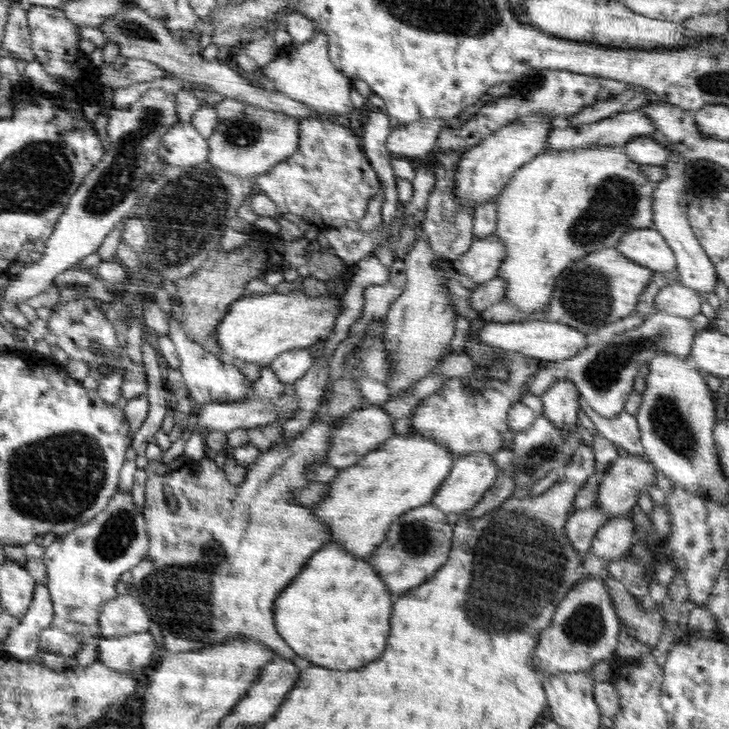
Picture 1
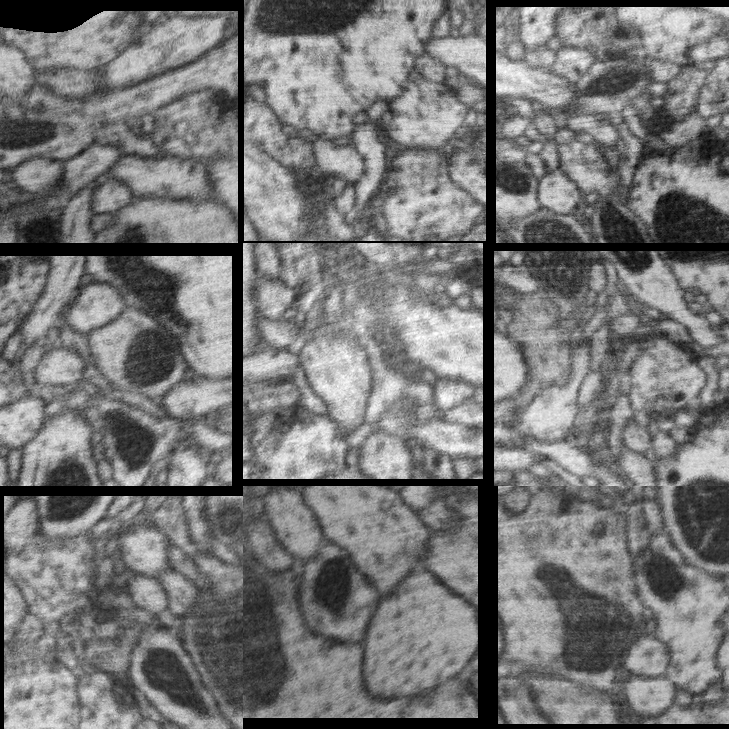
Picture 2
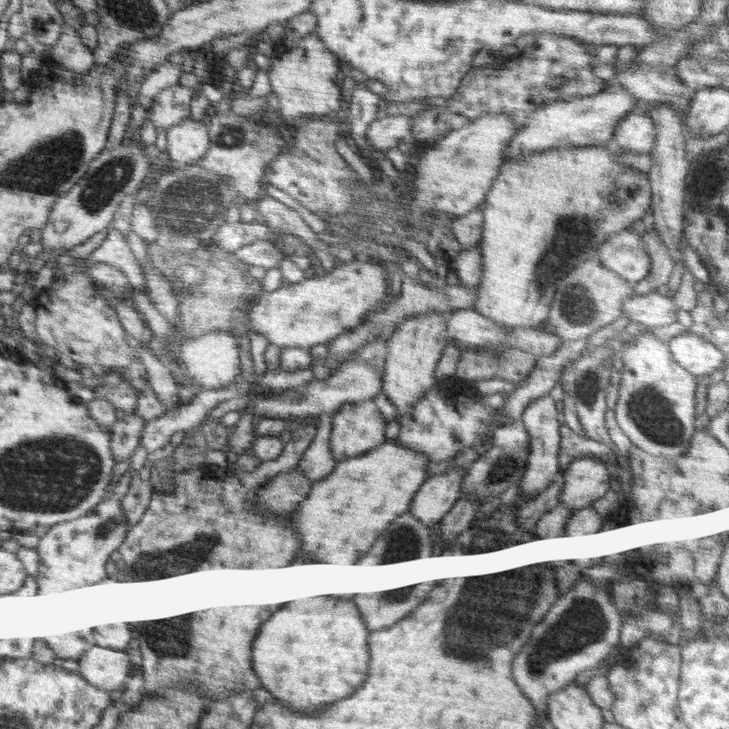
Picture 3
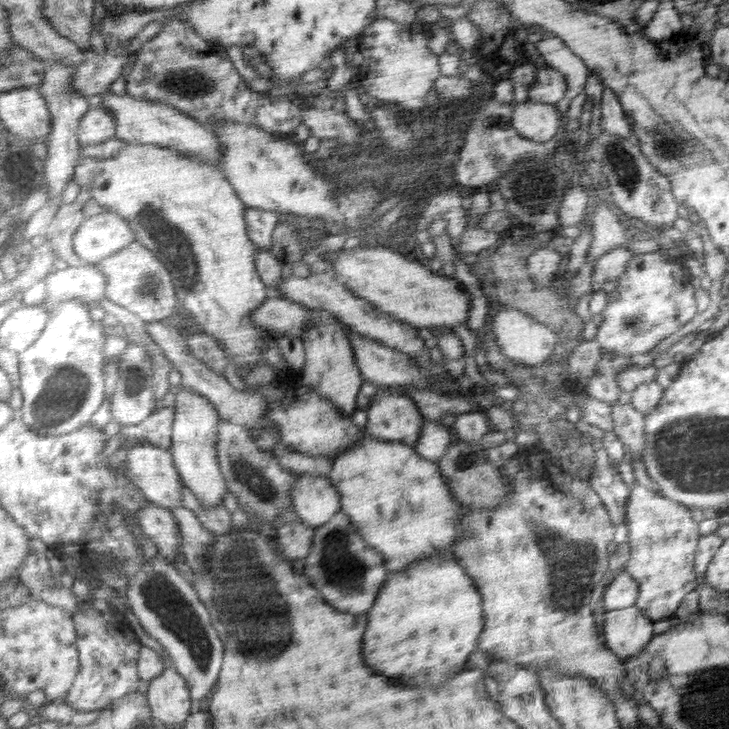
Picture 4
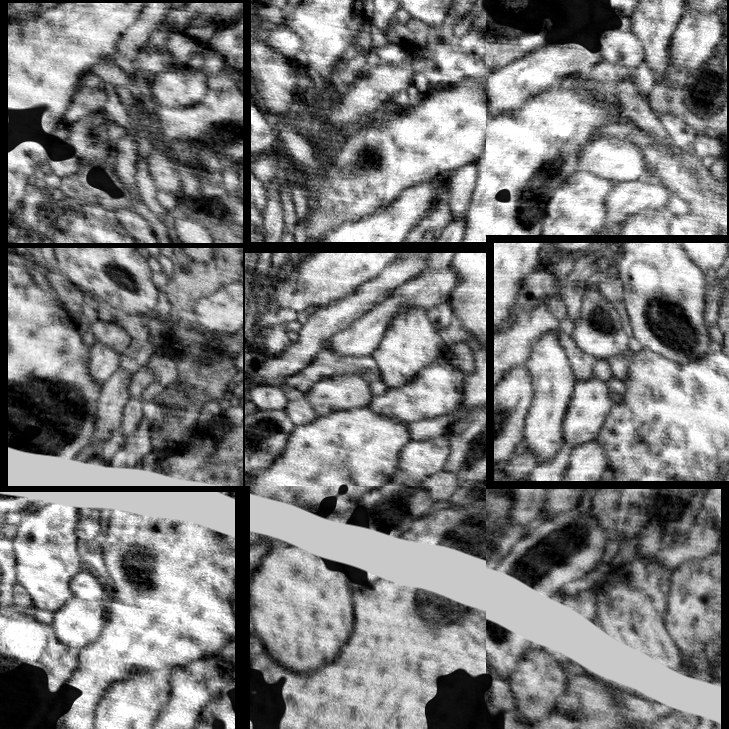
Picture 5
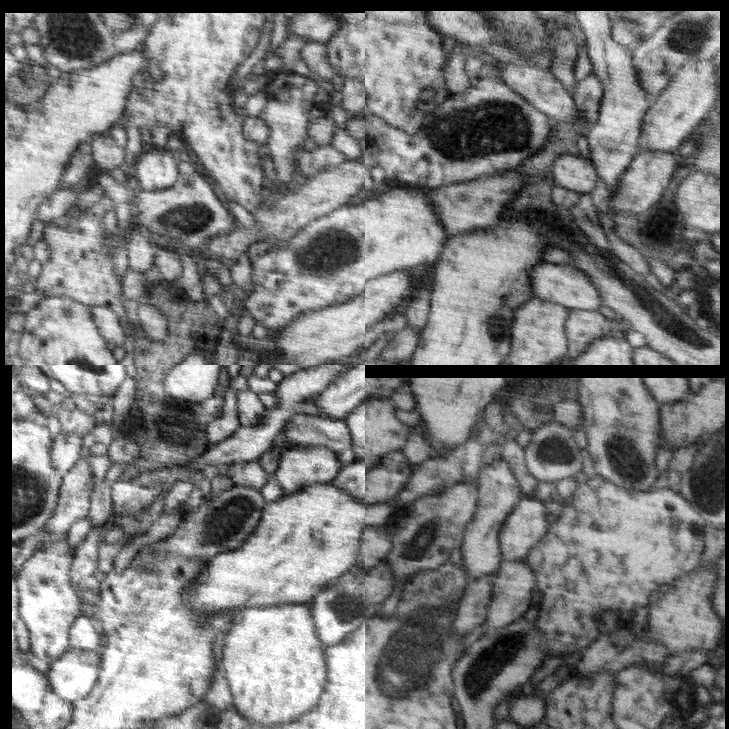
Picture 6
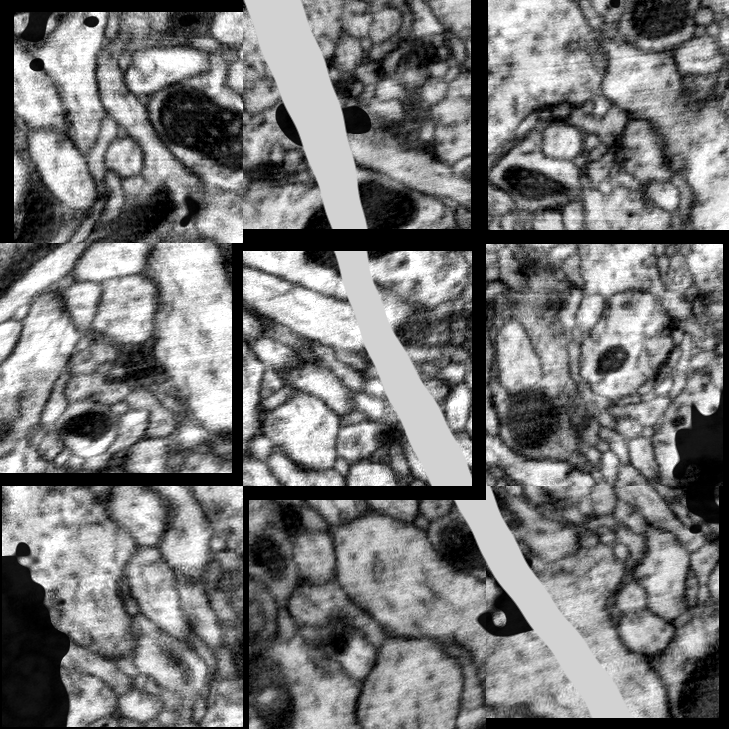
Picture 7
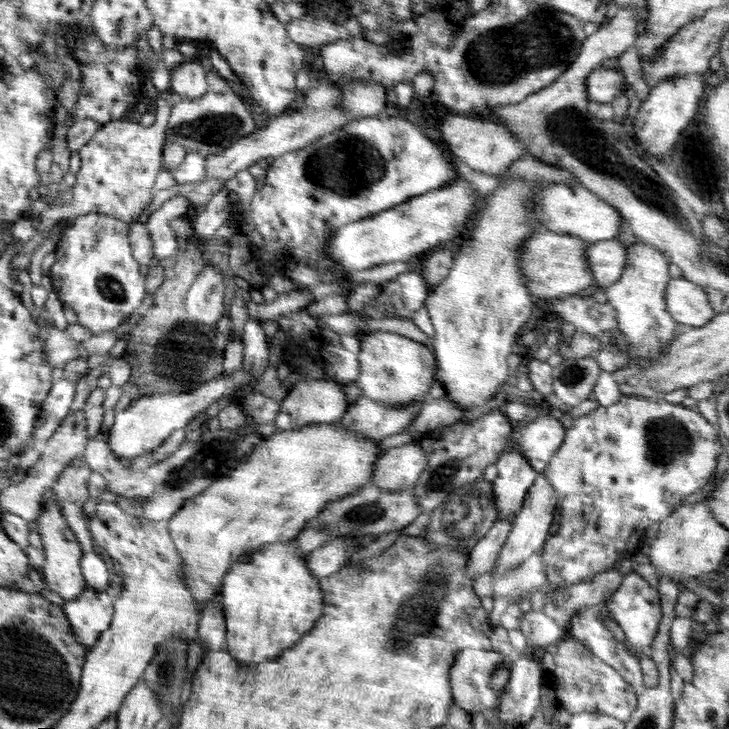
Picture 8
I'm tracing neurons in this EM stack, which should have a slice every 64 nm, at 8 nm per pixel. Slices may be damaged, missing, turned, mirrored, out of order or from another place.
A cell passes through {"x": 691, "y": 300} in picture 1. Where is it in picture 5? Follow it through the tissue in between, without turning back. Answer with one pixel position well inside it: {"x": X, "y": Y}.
{"x": 628, "y": 198}

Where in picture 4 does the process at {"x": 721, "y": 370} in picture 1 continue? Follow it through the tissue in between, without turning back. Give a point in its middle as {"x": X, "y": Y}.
{"x": 23, "y": 326}

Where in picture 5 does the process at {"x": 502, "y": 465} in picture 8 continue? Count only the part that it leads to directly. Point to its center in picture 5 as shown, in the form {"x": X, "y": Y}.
{"x": 553, "y": 377}

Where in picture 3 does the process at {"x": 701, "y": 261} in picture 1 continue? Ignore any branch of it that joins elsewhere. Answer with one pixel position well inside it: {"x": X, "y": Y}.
{"x": 668, "y": 175}

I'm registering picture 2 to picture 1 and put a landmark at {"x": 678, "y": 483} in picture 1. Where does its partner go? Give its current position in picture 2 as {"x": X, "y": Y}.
{"x": 72, "y": 539}

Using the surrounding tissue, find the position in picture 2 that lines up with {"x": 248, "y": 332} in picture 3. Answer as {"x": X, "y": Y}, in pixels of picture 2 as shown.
{"x": 516, "y": 383}

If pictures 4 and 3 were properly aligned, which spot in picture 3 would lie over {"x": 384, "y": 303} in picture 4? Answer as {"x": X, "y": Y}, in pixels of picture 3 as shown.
{"x": 354, "y": 316}

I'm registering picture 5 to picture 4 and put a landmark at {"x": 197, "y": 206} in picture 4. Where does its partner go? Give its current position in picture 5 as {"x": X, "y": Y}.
{"x": 520, "y": 140}

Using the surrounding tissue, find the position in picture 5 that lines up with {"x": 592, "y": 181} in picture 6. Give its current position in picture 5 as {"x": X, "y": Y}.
{"x": 634, "y": 54}

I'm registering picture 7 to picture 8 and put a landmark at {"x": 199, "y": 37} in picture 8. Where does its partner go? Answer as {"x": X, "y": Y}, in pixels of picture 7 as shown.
{"x": 553, "y": 101}

